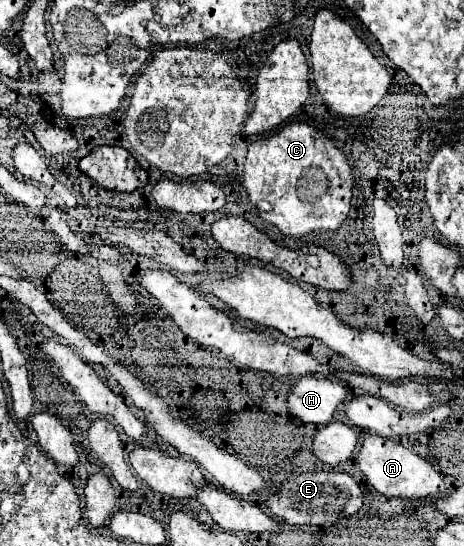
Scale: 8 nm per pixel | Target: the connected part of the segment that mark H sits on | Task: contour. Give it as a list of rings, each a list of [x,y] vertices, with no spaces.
[[[300,377],[292,389],[288,391],[288,411],[298,417],[302,423],[314,423],[314,425],[326,425],[334,411],[348,399],[348,389],[332,379],[320,379],[320,377]]]

